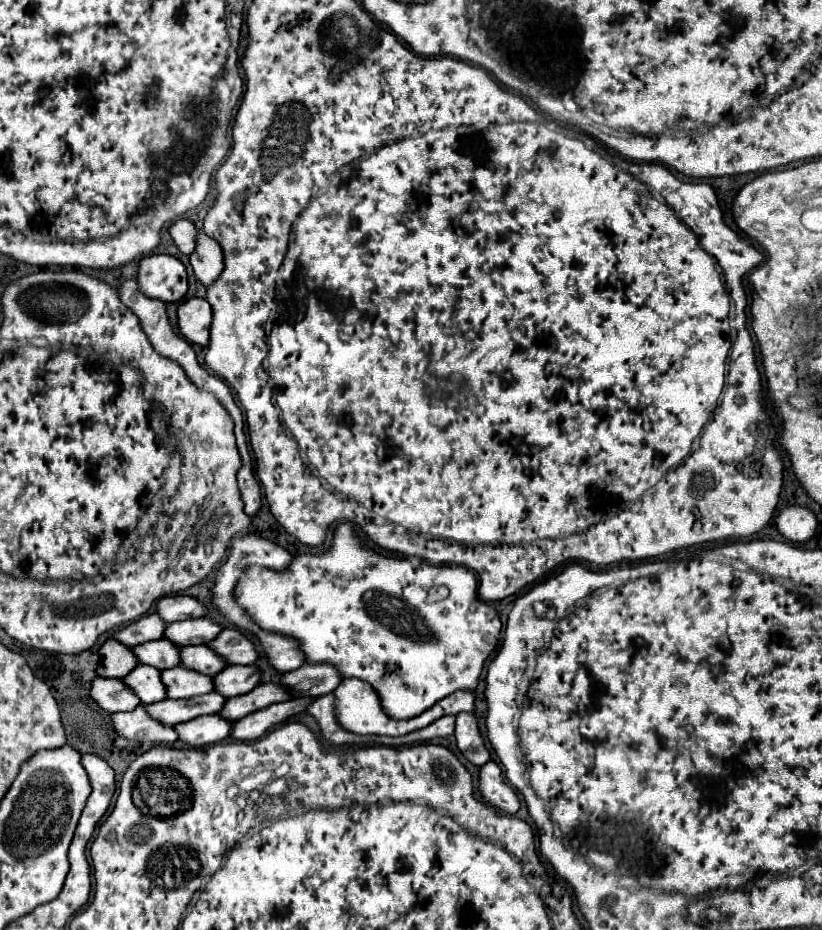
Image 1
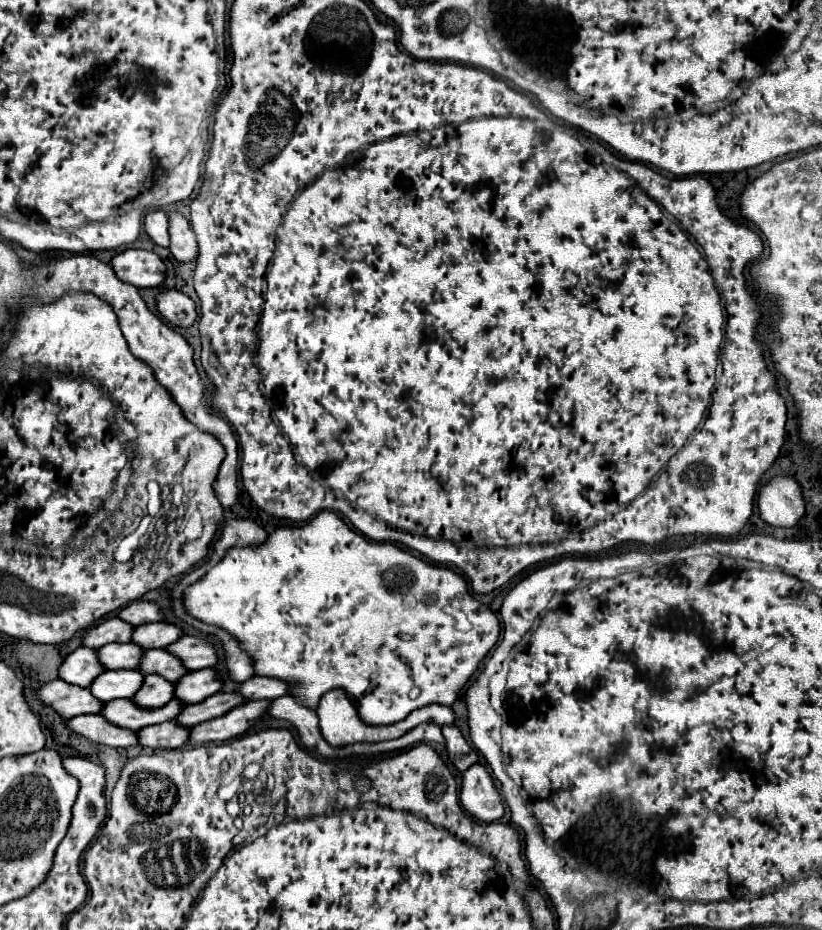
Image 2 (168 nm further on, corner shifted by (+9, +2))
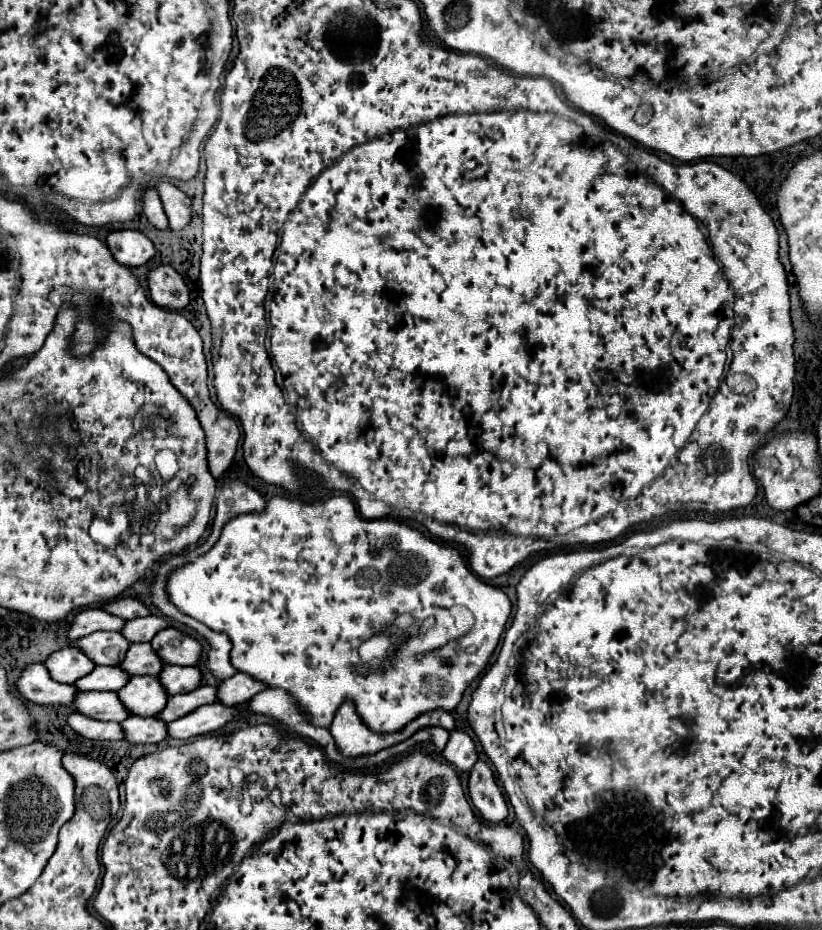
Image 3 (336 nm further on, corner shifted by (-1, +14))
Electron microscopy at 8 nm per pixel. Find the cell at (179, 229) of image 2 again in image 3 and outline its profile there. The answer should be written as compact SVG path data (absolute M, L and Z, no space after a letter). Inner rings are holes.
M160 181L156 185L156 189L160 193L164 211L168 215L170 229L172 231L180 231L186 225L190 225L190 219L192 219L192 203L190 203L190 197L184 191L180 191L176 185L168 183L168 181Z

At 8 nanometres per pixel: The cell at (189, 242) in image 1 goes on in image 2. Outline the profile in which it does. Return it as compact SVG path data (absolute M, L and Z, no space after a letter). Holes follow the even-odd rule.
M148 211L144 217L144 231L148 237L160 245L168 247L170 245L170 235L168 235L168 217L164 211Z

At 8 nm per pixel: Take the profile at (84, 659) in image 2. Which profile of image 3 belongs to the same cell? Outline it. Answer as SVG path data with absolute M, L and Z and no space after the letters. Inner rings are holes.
M66 647L52 653L52 657L46 661L46 667L56 681L76 683L78 679L86 677L96 667L96 663L92 663L92 659L86 657L78 647Z

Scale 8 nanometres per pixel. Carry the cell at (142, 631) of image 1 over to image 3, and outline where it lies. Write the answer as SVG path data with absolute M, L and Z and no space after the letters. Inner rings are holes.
M92 607L92 609L84 609L76 615L70 631L68 631L68 637L72 641L76 639L82 639L86 637L88 633L96 633L96 631L118 631L120 632L124 627L124 619L122 617L116 617L112 613L106 613L104 609L100 607Z

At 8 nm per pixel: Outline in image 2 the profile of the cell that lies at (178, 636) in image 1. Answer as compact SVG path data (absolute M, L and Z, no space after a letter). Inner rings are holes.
M158 621L158 623L146 623L146 625L134 627L132 643L140 645L142 649L162 649L164 645L170 645L180 637L182 637L182 631L178 627Z

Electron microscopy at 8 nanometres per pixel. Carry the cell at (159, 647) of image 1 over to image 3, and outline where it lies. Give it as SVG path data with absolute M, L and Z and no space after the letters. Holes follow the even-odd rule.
M96 631L80 641L70 641L72 647L80 647L96 665L120 665L130 647L118 631Z

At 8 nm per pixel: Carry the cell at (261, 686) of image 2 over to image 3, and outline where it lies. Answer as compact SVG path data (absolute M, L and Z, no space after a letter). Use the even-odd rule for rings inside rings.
M236 673L234 677L224 679L224 683L218 689L220 689L220 697L218 697L220 703L240 705L250 701L262 689L266 689L266 685L254 677L248 677L246 673Z

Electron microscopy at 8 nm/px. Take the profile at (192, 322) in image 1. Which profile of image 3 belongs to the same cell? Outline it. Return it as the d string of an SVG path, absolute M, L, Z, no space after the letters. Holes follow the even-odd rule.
M160 265L148 275L150 297L164 309L184 309L190 303L190 289L184 277L170 265Z

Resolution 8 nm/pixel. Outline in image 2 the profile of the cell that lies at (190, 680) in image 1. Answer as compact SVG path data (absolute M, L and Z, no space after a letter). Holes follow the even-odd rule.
M148 675L144 677L142 689L138 689L138 693L132 697L132 703L142 709L160 709L170 699L174 699L174 683L158 675Z

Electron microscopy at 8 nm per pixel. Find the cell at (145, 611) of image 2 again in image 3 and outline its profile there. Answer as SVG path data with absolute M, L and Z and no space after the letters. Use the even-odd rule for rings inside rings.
M132 597L116 599L116 601L108 603L104 609L106 609L108 613L112 613L112 615L120 615L120 617L124 617L126 621L130 621L130 619L134 619L134 617L144 617L144 615L150 613L148 607L146 607L142 601L132 599Z

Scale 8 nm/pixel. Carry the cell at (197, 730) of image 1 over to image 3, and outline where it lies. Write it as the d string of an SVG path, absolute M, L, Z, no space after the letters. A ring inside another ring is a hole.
M128 717L124 723L126 741L130 743L160 743L168 737L168 725L158 717Z

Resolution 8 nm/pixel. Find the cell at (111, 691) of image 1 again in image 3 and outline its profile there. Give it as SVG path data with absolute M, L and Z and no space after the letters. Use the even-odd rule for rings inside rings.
M32 665L32 669L24 669L16 685L22 697L40 705L72 705L78 695L74 685L54 681L46 665Z

